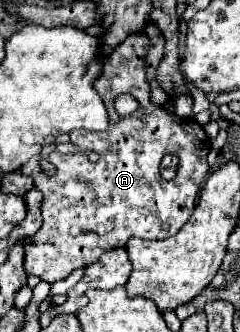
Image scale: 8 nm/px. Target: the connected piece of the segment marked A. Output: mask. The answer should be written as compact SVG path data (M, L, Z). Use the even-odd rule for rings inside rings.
M137 33L133 37L127 37L105 61L99 77L95 79L93 87L101 95L103 103L107 105L109 113L109 127L105 133L89 133L89 131L73 131L71 133L71 143L79 147L79 157L71 155L61 155L61 153L51 153L47 159L55 167L55 175L45 175L39 169L39 157L33 157L33 161L27 161L21 167L23 175L33 177L33 185L43 193L43 225L41 229L25 237L21 243L25 247L25 273L27 275L37 275L39 279L47 283L55 283L59 279L69 277L71 271L79 267L89 267L99 257L117 247L125 247L125 243L131 237L141 237L141 239L167 239L173 237L191 217L195 209L195 199L209 175L209 163L207 163L207 153L211 147L209 137L205 135L203 127L195 119L181 119L173 113L169 113L165 107L155 107L149 99L149 83L145 77L145 59L143 51L147 49L147 35ZM119 93L129 93L139 101L139 109L121 117L115 111L115 97ZM85 151L95 151L99 153L99 161L91 163ZM163 155L177 155L179 157L179 171L175 179L165 181L159 175L159 163Z

